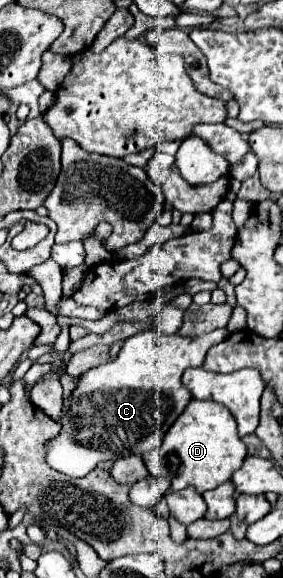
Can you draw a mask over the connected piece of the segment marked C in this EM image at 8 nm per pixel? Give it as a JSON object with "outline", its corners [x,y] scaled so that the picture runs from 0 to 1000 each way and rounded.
{"outline":[[[799,567],[756,571],[721,581],[580,581],[551,571],[516,571],[438,588],[424,612],[360,633],[339,633],[269,654],[269,671],[219,696],[219,737],[198,758],[163,772],[163,799],[247,824],[283,827],[339,810],[360,796],[417,796],[466,785],[516,785],[565,772],[608,730],[643,716],[671,692],[643,671],[636,651],[657,637],[714,633],[742,599],[777,595],[806,581]]]}

